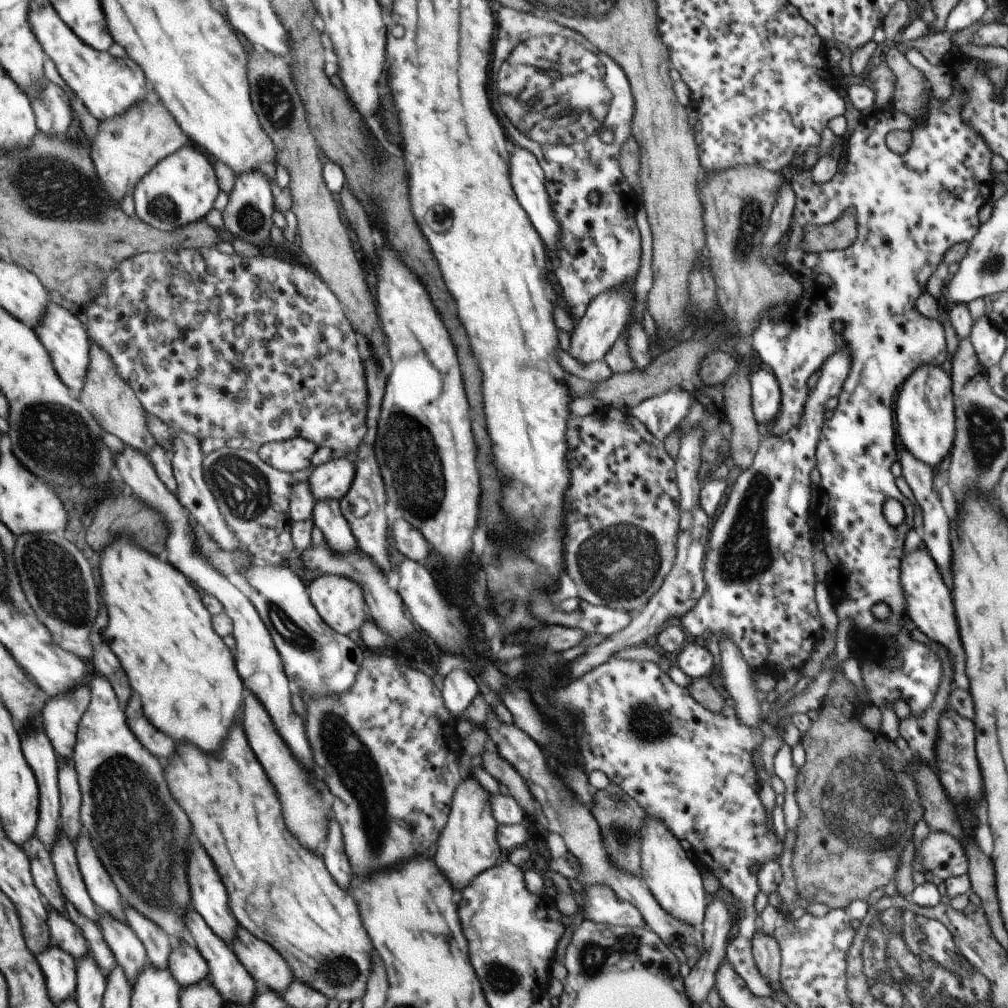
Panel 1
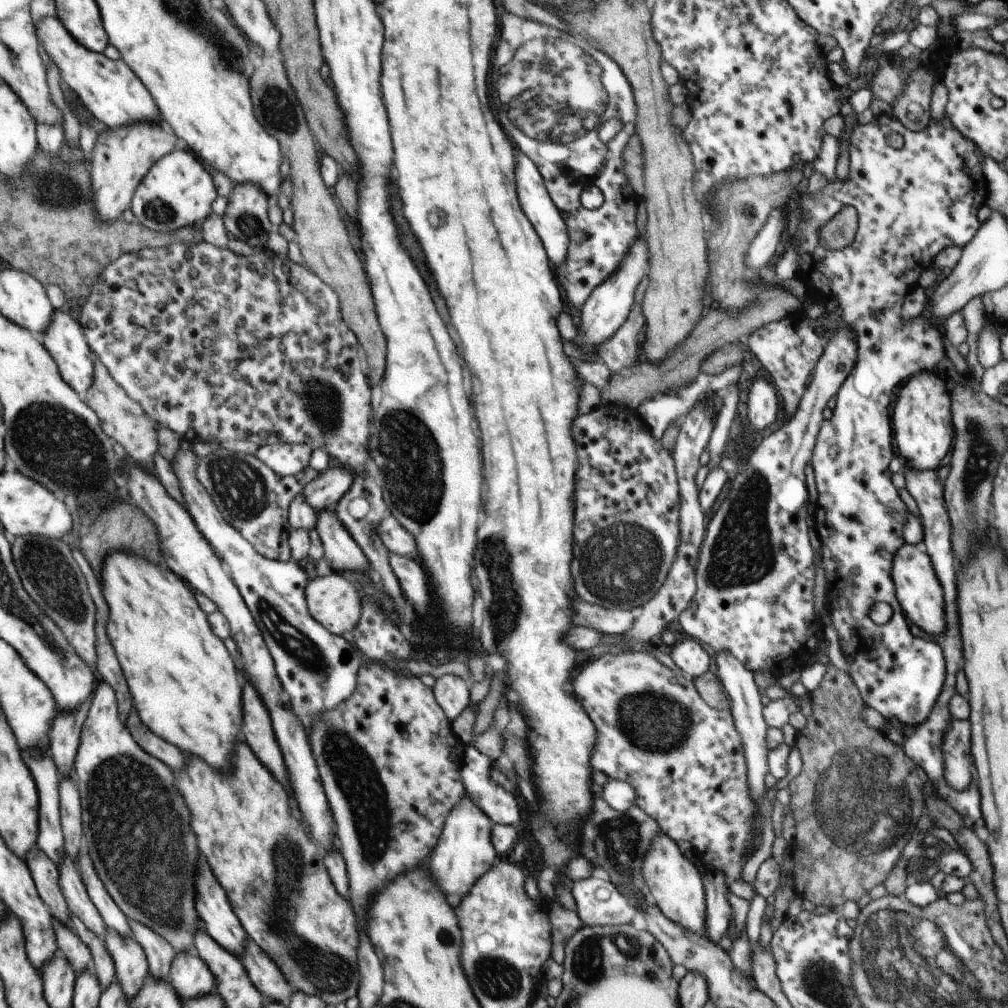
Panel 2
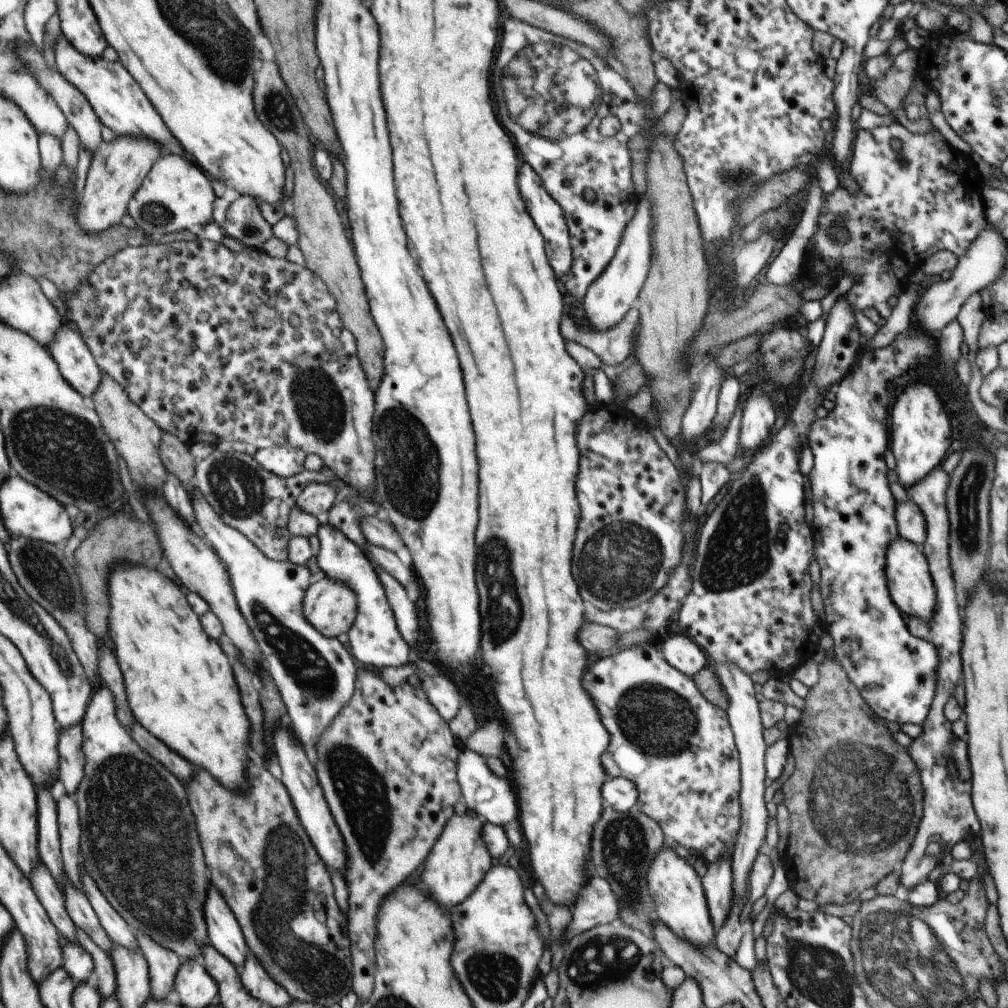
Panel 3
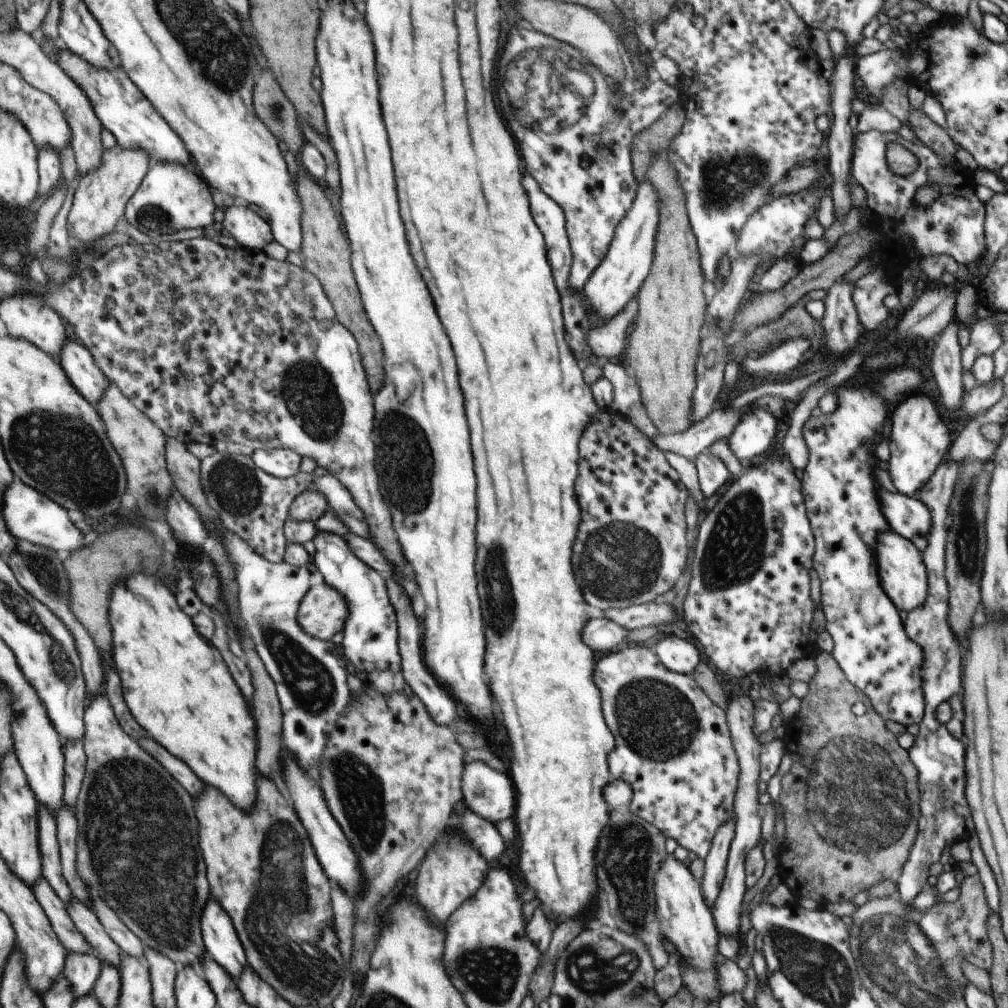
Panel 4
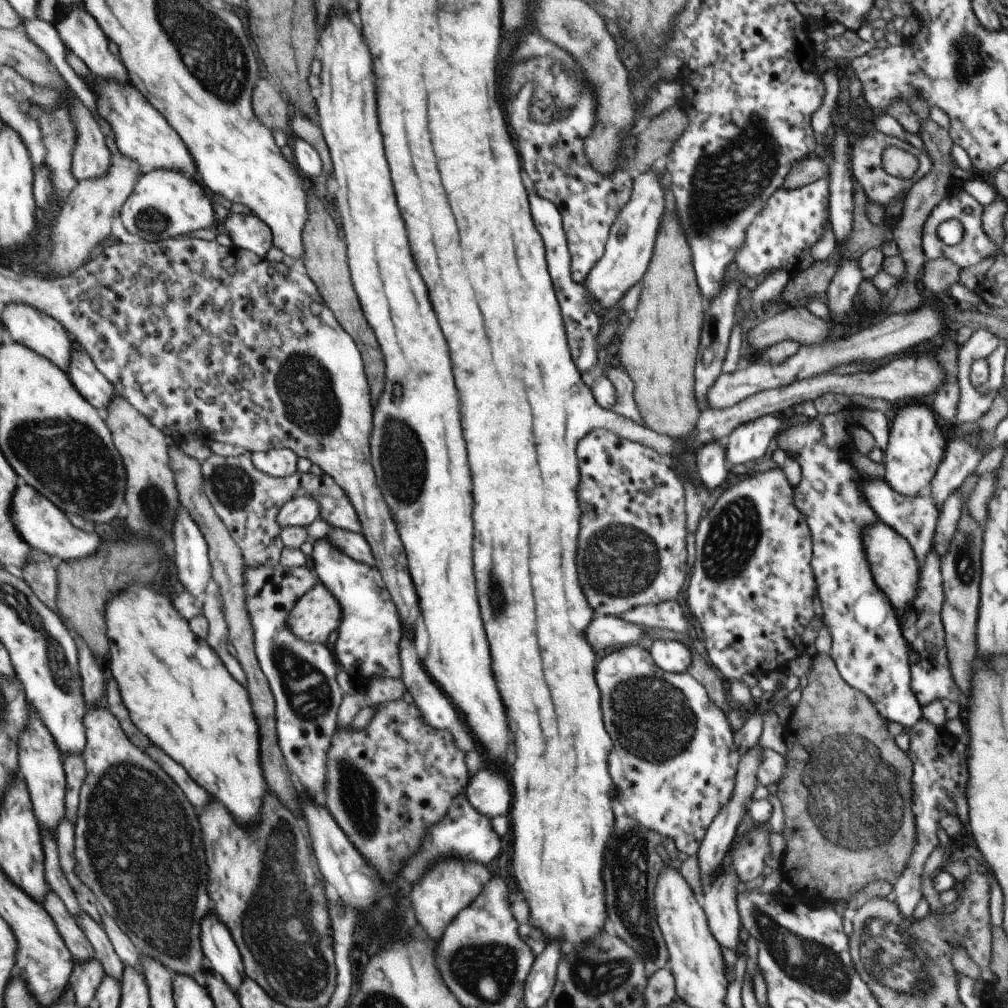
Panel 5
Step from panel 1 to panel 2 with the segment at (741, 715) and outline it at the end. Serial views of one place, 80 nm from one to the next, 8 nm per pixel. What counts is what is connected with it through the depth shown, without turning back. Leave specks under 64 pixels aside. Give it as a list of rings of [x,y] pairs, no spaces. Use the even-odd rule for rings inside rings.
[[[719,651],[716,655],[715,672],[722,689],[729,696],[728,710],[733,713],[733,724],[740,733],[741,744],[744,749],[744,759],[748,767],[748,787],[754,803],[759,802],[759,797],[765,793],[763,776],[767,772],[768,760],[765,760],[767,748],[765,748],[765,723],[761,718],[761,702],[759,692],[753,682],[753,674],[741,664],[729,651]]]

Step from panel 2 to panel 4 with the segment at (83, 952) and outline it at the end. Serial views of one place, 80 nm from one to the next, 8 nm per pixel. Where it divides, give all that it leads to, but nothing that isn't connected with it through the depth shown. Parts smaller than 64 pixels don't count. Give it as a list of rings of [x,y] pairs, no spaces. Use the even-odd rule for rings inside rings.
[[[69,952],[64,976],[73,985],[77,999],[92,992],[101,974],[101,969],[102,960],[93,952]]]

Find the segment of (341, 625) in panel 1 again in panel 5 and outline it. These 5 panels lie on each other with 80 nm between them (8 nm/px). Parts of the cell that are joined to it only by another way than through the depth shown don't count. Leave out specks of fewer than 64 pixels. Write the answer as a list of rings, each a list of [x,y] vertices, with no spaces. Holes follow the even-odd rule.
[[[316,584],[292,610],[288,623],[303,640],[327,642],[340,629],[344,610],[338,598],[323,584]]]

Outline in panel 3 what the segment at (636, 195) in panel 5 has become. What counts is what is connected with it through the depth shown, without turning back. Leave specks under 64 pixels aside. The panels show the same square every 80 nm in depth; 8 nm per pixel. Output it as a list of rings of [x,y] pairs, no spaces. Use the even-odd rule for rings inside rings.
[[[641,195],[641,202],[635,208],[632,220],[624,228],[620,244],[616,248],[612,260],[604,272],[587,288],[587,292],[580,305],[582,308],[583,324],[601,333],[615,327],[615,324],[625,316],[625,312],[636,304],[640,288],[648,276],[649,254],[652,254],[652,213],[645,195]]]

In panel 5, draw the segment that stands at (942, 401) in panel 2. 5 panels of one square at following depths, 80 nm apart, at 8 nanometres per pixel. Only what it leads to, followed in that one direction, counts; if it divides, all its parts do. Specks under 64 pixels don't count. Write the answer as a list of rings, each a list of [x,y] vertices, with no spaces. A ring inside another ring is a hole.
[[[907,404],[896,410],[893,422],[889,426],[888,441],[885,447],[884,481],[899,495],[915,497],[921,490],[927,490],[929,482],[935,478],[936,468],[942,462],[945,440],[937,428],[935,416],[923,404]]]

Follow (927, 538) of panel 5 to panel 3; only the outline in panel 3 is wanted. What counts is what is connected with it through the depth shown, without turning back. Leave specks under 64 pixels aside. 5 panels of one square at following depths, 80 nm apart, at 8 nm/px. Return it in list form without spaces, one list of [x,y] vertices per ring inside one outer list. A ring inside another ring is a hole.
[[[911,500],[898,503],[895,518],[900,538],[920,547],[925,540],[925,521],[915,503]]]

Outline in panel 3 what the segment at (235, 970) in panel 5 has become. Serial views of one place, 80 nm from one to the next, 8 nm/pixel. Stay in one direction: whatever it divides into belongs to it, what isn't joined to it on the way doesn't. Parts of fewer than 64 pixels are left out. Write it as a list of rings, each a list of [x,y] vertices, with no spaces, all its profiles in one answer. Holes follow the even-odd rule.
[[[213,882],[208,888],[204,915],[208,924],[209,943],[229,958],[242,973],[251,954],[250,946],[247,944],[239,919],[224,894]]]

